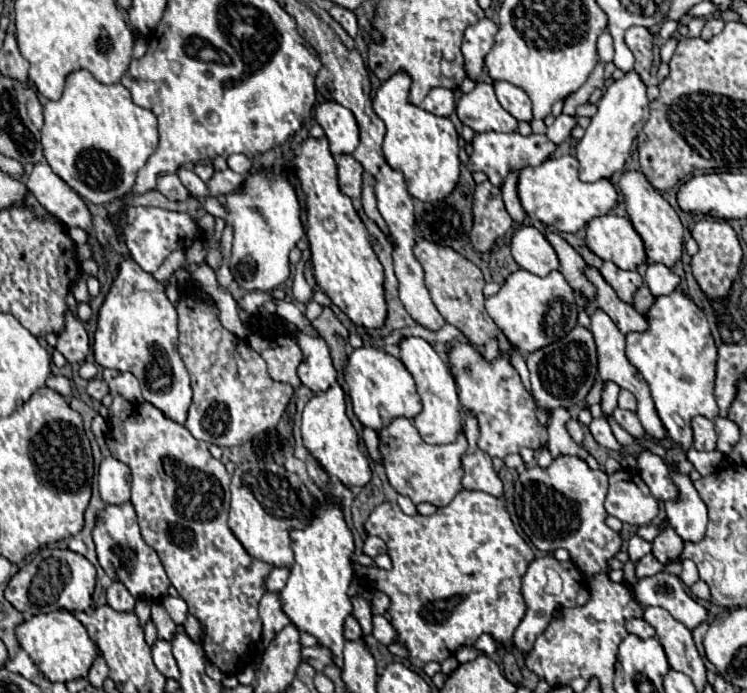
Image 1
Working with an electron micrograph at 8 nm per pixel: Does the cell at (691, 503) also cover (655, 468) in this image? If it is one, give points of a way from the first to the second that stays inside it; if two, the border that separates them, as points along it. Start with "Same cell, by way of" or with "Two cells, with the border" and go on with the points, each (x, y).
Two cells, with the border (665, 502), (674, 501), (679, 498), (678, 487), (673, 483), (673, 480), (670, 476), (671, 469)

